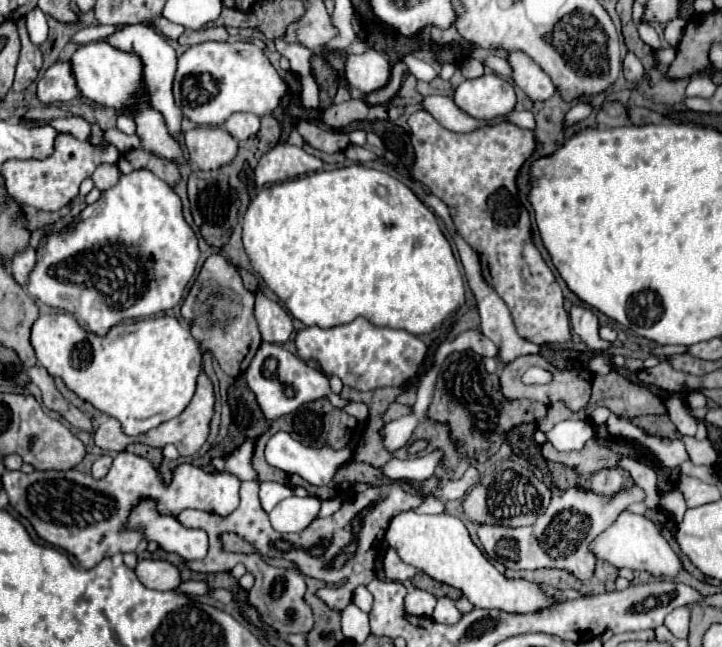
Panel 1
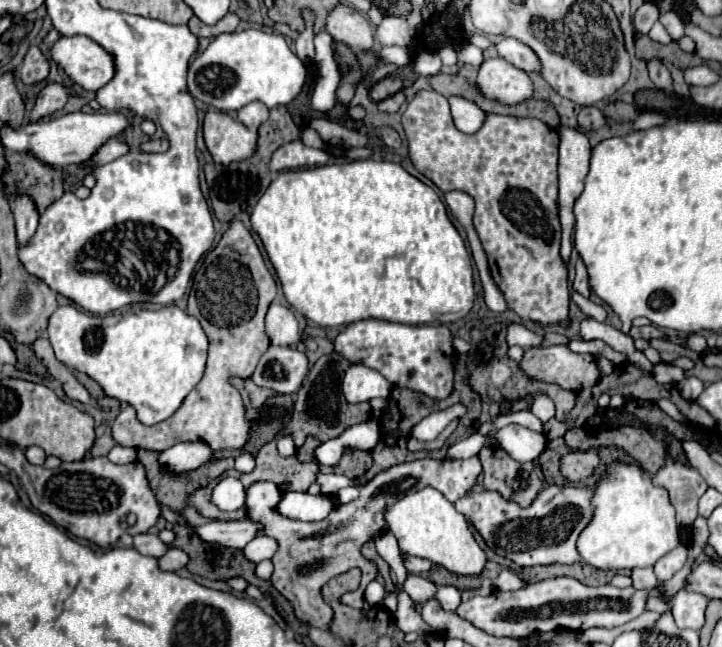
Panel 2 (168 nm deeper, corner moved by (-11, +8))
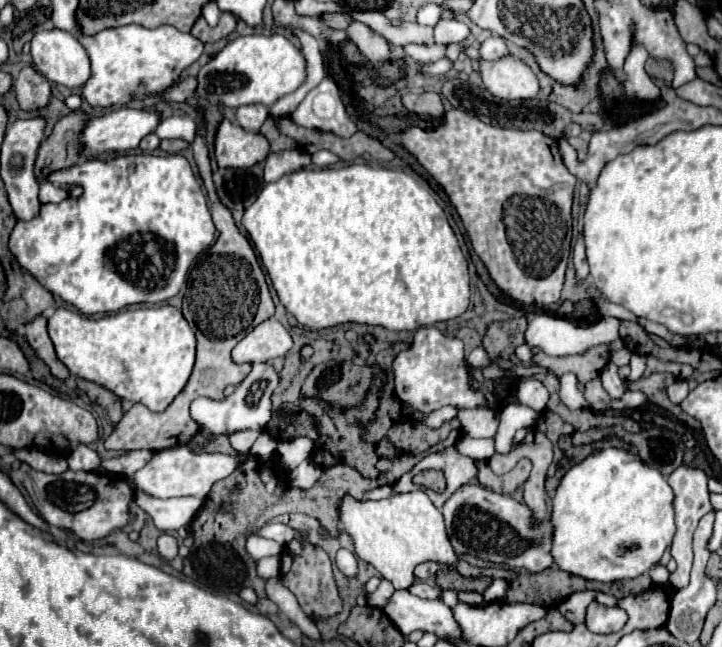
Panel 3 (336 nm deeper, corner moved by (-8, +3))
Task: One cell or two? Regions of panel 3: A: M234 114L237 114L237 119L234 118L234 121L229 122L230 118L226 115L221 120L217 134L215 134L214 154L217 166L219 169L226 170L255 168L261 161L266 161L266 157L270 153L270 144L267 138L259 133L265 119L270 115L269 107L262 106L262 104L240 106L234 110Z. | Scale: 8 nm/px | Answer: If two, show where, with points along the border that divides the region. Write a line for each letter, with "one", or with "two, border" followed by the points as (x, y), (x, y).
A: two, border (234, 120), (244, 129), (258, 133)

